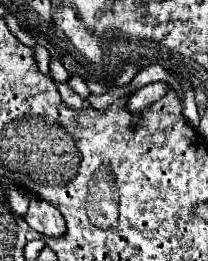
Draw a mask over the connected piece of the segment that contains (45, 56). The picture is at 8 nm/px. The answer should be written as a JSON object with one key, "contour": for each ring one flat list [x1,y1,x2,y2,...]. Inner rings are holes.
{"contour":[[36,44,32,50,34,50,34,60,36,60,38,70,40,70,44,76,50,76,50,68,48,68,48,64,50,64,50,54,48,54,48,50,42,48,42,46,38,46,38,44]]}

